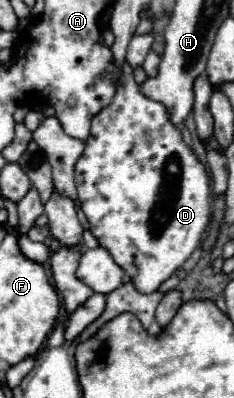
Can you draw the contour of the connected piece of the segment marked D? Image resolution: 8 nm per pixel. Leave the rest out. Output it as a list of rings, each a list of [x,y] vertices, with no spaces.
[[[124,64],[112,102],[92,118],[84,154],[74,168],[80,208],[86,214],[90,232],[104,246],[114,262],[132,276],[136,290],[156,292],[198,248],[210,222],[210,176],[190,146],[184,144],[180,128],[172,124],[164,104],[146,98],[134,82],[132,68]]]

